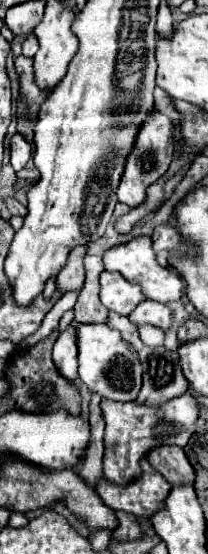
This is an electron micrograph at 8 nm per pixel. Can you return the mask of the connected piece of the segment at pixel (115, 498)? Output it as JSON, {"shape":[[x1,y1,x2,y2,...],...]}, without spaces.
{"shape":[[143,460,141,466,143,476,133,484,127,484,127,488,99,480,95,490,109,508,123,510,149,520,165,506,165,498,171,492,171,484,147,460]]}

